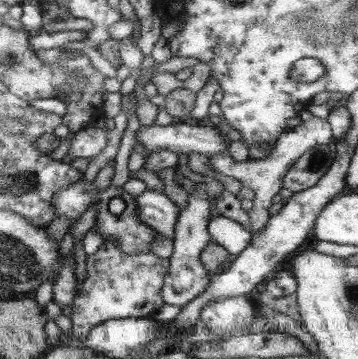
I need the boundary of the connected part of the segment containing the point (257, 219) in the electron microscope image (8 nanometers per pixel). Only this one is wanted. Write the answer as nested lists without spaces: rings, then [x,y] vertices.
[[[311,118],[311,120],[301,121],[291,130],[285,130],[275,142],[274,148],[263,159],[247,159],[245,161],[236,162],[231,156],[209,156],[210,166],[223,176],[233,176],[241,182],[242,186],[247,186],[255,192],[253,206],[248,211],[249,220],[251,223],[252,234],[259,234],[261,228],[267,226],[271,214],[271,208],[274,197],[279,194],[283,187],[283,177],[287,171],[293,166],[293,163],[305,154],[307,150],[311,150],[317,144],[329,144],[332,140],[332,130],[329,122],[325,118]]]

